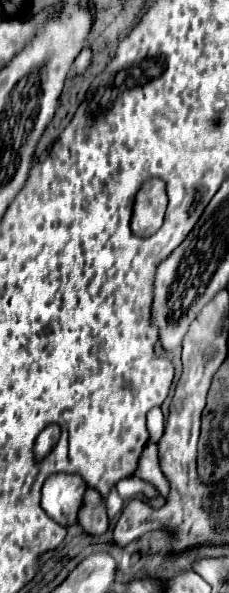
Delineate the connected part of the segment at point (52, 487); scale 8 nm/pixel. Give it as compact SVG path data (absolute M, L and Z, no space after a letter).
M53 473L41 489L41 507L59 525L77 523L77 511L83 499L85 481L75 473Z

